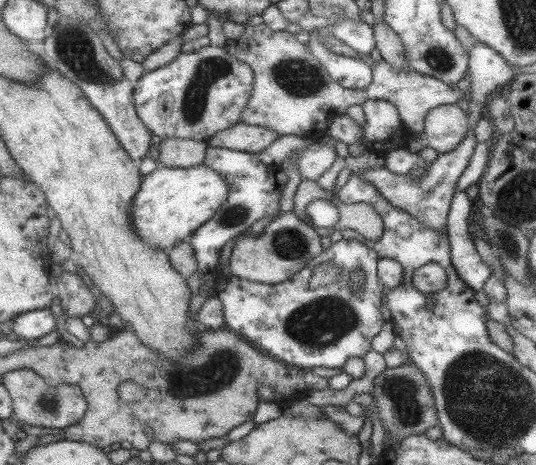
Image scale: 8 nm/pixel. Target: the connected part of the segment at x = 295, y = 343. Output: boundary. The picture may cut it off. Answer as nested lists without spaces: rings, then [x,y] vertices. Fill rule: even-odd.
[[[341,239],[331,243],[319,255],[313,256],[296,274],[281,283],[257,283],[247,279],[239,279],[234,275],[210,277],[214,296],[222,303],[224,322],[231,332],[239,335],[249,343],[253,343],[261,351],[282,362],[300,367],[304,370],[312,367],[341,369],[343,364],[354,355],[363,357],[371,350],[371,339],[381,332],[383,317],[381,305],[385,298],[385,286],[371,285],[375,281],[375,263],[377,252],[353,239]],[[323,262],[331,262],[338,267],[339,275],[335,283],[323,287],[308,287],[308,279],[312,269]],[[354,269],[362,271],[362,286],[358,290],[350,288],[350,275]]]

